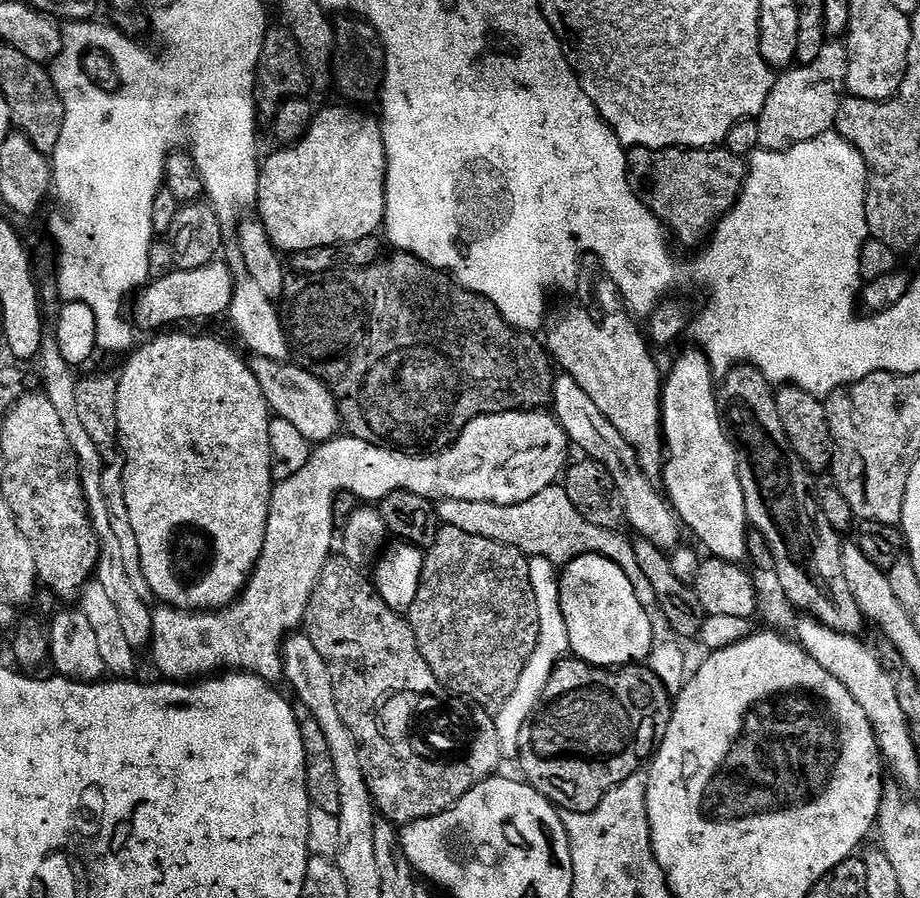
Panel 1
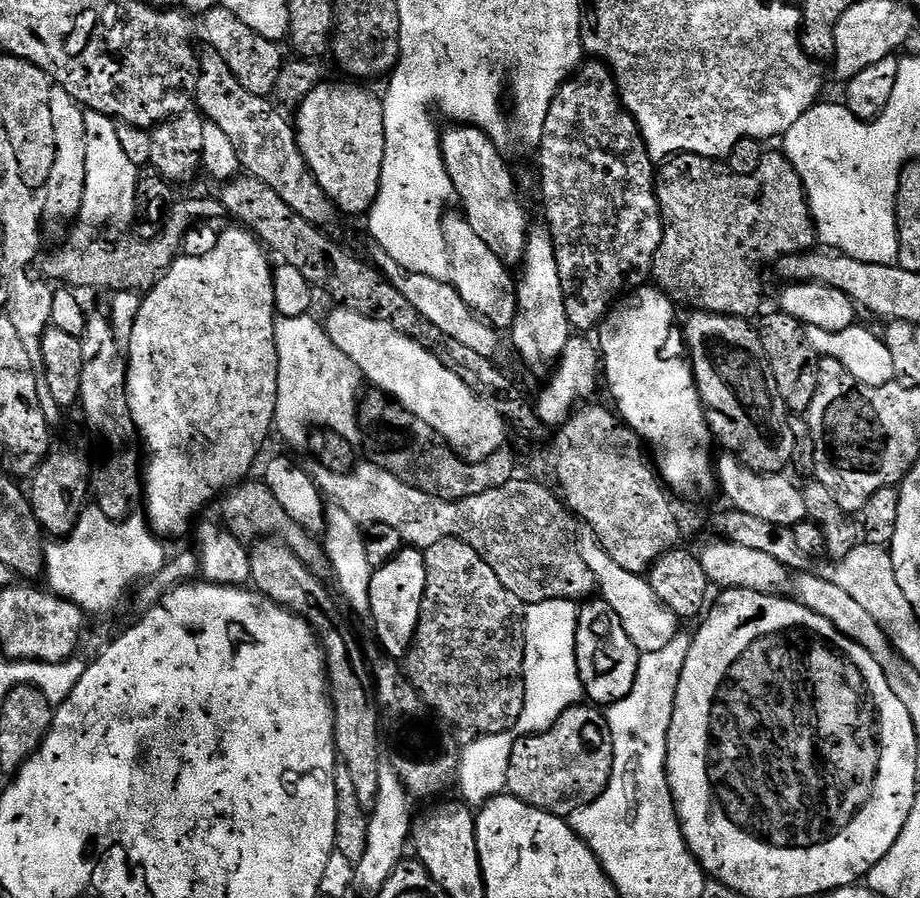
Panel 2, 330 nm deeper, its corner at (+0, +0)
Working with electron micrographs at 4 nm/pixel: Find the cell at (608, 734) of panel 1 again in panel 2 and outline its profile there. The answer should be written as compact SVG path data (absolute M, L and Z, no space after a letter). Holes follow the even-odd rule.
M588 702L567 708L544 732L517 739L510 754L507 795L543 812L565 818L594 801L606 790L612 777L614 746L608 717Z

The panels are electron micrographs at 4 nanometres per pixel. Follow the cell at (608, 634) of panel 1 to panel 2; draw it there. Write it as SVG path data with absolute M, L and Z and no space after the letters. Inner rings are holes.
M592 598L580 608L580 617L576 623L576 661L580 681L584 683L585 697L593 705L617 704L626 698L626 694L630 694L641 655L634 642L630 642L630 634L622 630L622 621L618 619L618 614L614 614L614 606L610 606L610 602Z

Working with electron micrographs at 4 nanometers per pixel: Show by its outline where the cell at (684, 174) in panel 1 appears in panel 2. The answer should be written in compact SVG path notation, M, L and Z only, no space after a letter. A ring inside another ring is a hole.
M765 151L762 166L754 174L734 174L720 158L681 152L669 156L656 172L656 197L664 220L662 242L654 254L651 279L677 305L719 316L737 316L751 321L759 317L760 267L775 265L790 254L810 252L817 247L816 223L808 207L804 183L783 151Z

